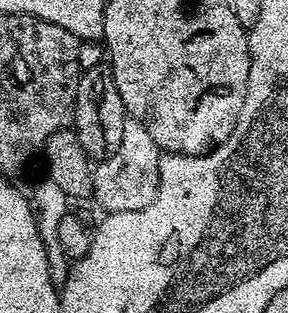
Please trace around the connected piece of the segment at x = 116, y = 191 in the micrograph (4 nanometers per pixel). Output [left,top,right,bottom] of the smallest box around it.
[92,118,162,213]

